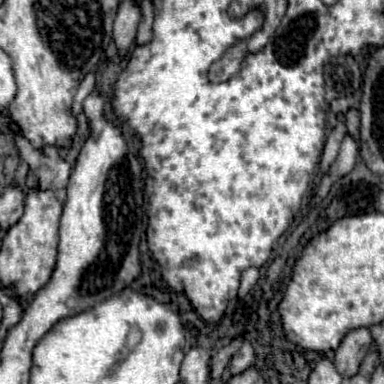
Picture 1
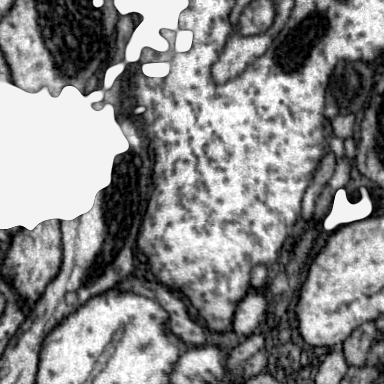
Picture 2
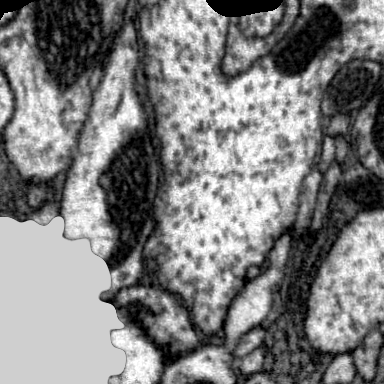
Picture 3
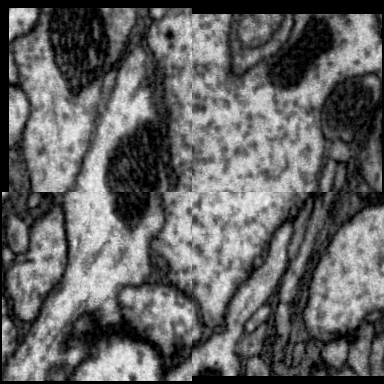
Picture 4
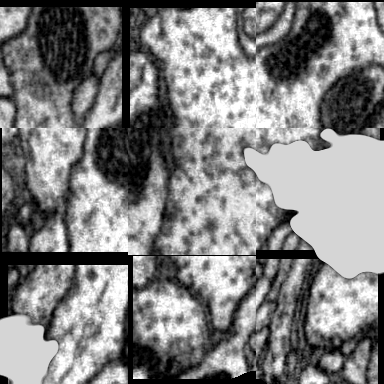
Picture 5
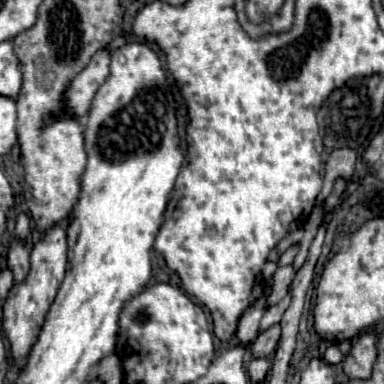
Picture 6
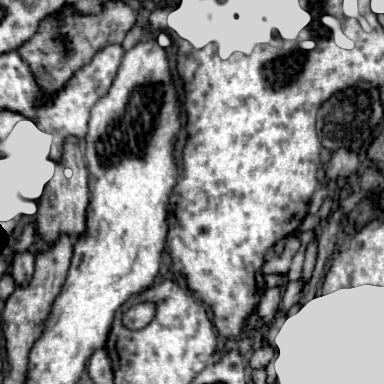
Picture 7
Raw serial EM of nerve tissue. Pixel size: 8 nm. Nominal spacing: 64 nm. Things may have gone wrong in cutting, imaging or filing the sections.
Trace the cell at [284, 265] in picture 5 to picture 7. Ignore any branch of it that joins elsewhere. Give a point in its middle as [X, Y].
[271, 299]

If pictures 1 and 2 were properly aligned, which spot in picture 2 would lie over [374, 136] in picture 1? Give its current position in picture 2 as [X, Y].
[373, 146]

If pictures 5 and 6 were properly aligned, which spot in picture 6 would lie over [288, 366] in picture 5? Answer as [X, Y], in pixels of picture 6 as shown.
[292, 366]

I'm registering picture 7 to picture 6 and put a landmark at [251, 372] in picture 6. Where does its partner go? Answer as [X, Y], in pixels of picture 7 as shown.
[254, 368]

